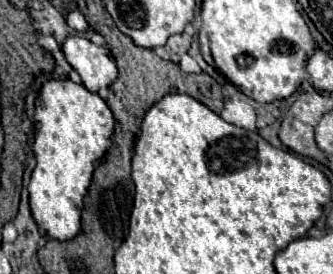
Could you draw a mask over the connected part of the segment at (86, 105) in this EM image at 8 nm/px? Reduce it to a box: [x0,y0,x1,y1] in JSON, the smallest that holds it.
[28,79,114,239]

